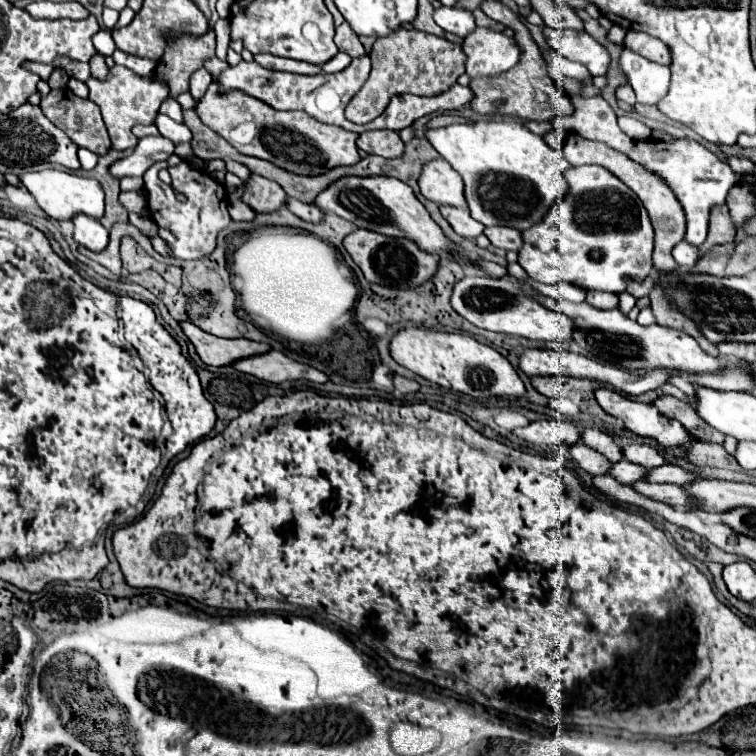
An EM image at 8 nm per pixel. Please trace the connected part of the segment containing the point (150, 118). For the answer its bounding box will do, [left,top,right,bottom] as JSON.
[86,64,168,150]

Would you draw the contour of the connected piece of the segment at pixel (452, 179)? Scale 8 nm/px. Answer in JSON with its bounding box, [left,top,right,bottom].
[418,158,466,208]

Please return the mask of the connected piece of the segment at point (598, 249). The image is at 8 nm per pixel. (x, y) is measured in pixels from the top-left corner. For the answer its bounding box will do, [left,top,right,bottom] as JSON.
[518,166,654,294]

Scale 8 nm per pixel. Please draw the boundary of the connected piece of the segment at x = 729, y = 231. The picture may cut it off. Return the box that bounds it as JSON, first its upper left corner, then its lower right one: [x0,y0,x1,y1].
[700,204,736,258]

